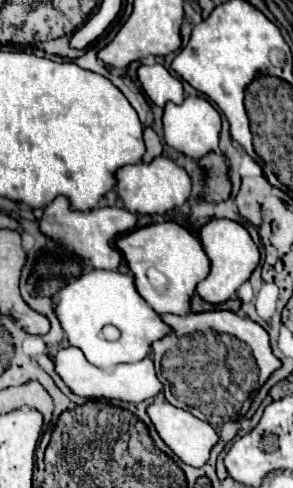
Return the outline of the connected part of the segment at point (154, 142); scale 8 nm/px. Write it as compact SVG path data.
M144 128L144 142L146 142L146 152L142 158L144 162L152 162L156 156L162 154L162 142L152 128Z

